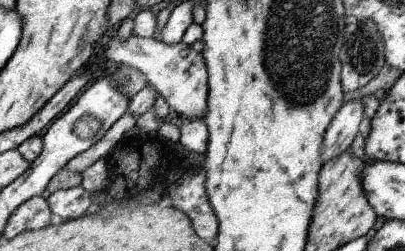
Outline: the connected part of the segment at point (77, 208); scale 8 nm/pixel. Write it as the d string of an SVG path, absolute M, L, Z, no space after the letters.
M80 186L57 190L47 197L47 206L56 221L75 220L91 206L92 196Z

